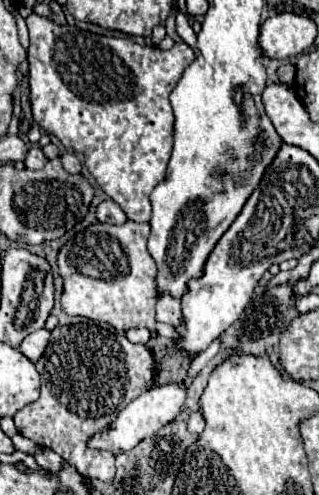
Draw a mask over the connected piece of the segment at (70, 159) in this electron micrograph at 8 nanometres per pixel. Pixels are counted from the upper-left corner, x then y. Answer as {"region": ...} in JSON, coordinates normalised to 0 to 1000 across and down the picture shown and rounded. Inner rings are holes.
{"region":[[[207,307],[207,311],[194,311],[188,315],[194,319],[194,335],[201,335],[201,343],[207,347],[219,347],[219,352],[251,352],[251,323],[238,319],[238,311],[226,311],[226,307]]]}

